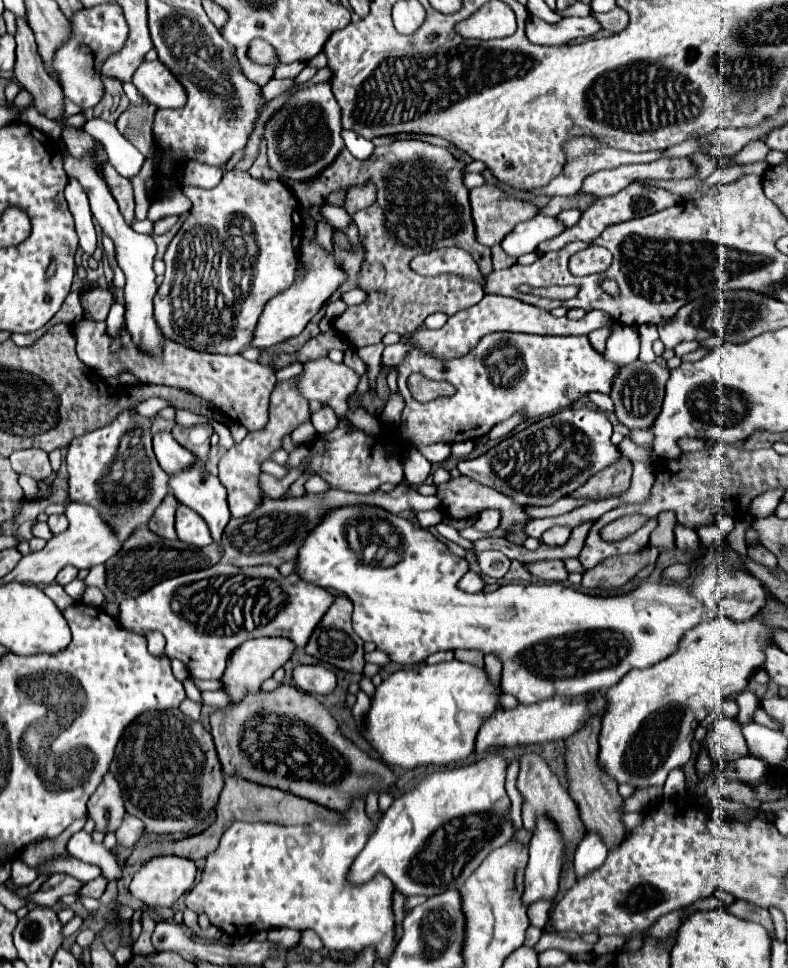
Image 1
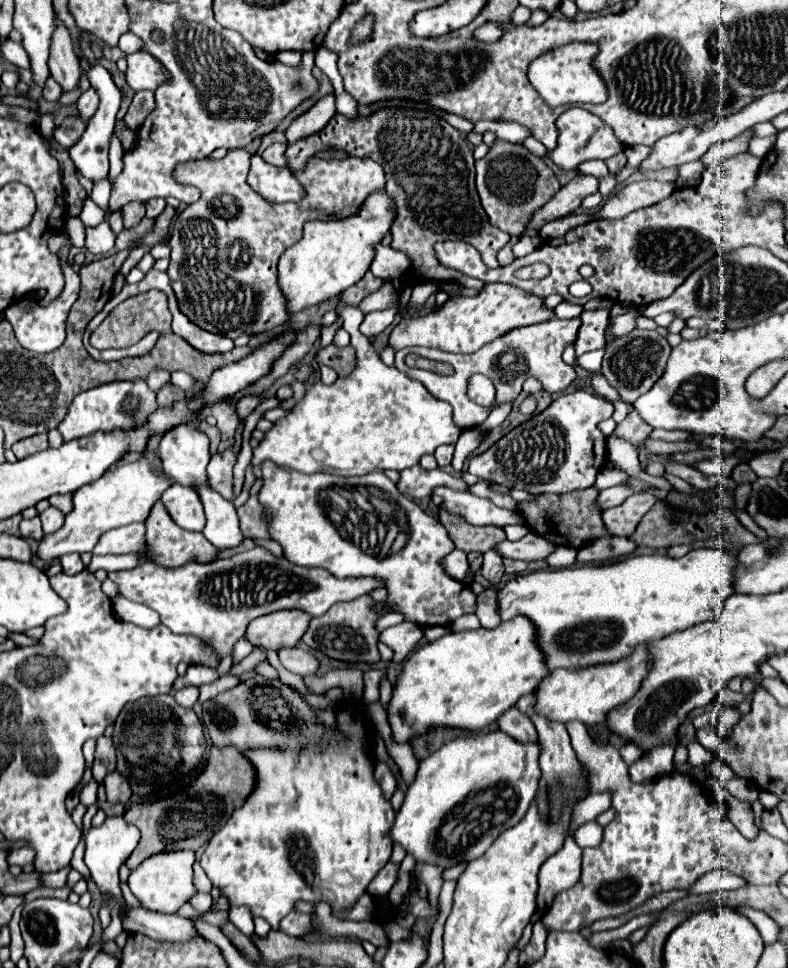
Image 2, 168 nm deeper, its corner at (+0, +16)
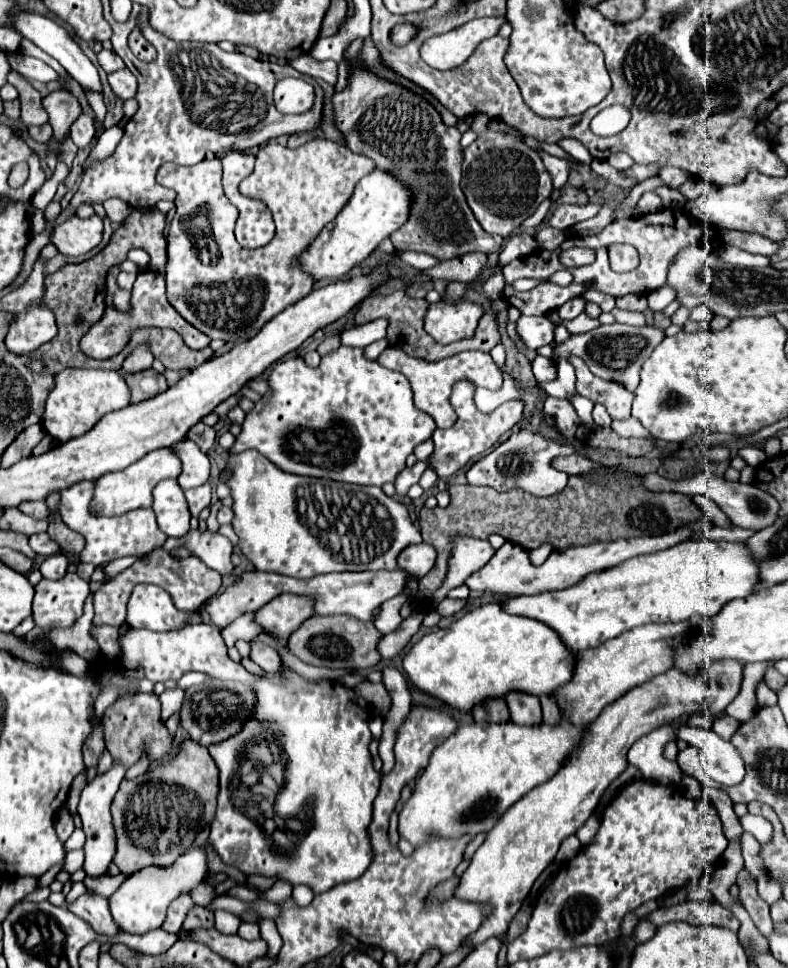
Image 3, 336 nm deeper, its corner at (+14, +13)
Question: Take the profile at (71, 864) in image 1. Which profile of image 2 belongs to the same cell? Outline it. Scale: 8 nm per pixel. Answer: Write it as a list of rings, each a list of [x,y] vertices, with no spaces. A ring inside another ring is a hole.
[[[15,848],[15,850],[9,850],[7,862],[9,862],[9,866],[13,866],[13,864],[25,866],[25,864],[33,864],[33,858],[35,858],[35,852],[31,848]]]

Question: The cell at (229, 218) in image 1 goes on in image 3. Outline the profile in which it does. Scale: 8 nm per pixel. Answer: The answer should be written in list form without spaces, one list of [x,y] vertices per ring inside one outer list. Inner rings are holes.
[[[313,139],[299,149],[287,149],[275,141],[265,143],[255,161],[255,171],[243,181],[241,191],[253,197],[261,197],[265,205],[273,213],[275,221],[275,237],[257,249],[245,249],[235,241],[235,221],[237,221],[237,207],[225,197],[221,187],[221,159],[203,159],[193,167],[181,167],[175,163],[163,163],[157,171],[157,183],[169,189],[175,189],[177,199],[177,213],[169,223],[167,233],[167,267],[165,267],[165,281],[167,281],[167,299],[175,307],[175,311],[189,321],[195,329],[205,333],[209,339],[223,339],[223,341],[245,341],[255,337],[259,329],[271,321],[277,313],[287,309],[289,305],[297,303],[305,295],[311,293],[313,281],[303,271],[295,267],[295,257],[317,237],[325,223],[329,223],[343,205],[349,201],[353,187],[357,181],[369,171],[375,169],[375,163],[365,155],[351,153],[345,145],[337,145],[327,139]]]

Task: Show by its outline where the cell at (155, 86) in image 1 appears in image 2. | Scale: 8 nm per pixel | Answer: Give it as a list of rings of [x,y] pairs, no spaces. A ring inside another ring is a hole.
[[[135,52],[127,56],[127,84],[139,92],[139,90],[155,90],[163,80],[167,80],[167,74],[163,72],[163,66],[153,58],[147,56],[147,52]]]

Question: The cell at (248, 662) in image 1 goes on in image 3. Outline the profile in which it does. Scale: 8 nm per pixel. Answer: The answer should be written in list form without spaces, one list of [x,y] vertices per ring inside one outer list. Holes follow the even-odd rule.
[[[283,593],[259,611],[255,611],[257,625],[263,627],[265,633],[271,633],[279,639],[289,639],[289,635],[313,615],[313,599]]]

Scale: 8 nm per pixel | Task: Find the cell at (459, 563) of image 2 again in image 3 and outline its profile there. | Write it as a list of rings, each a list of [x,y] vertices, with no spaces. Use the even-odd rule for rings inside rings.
[[[419,543],[419,545],[411,545],[407,547],[401,555],[399,555],[399,567],[403,571],[409,571],[409,575],[421,579],[427,575],[427,571],[433,567],[437,559],[437,551],[435,547],[427,545],[427,543]]]

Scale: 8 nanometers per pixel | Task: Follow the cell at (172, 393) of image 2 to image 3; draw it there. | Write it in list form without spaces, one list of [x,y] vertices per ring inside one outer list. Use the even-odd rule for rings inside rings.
[[[147,369],[137,375],[125,375],[125,379],[127,379],[127,385],[131,387],[133,403],[141,403],[141,401],[151,399],[169,389],[165,377],[161,373],[157,373],[155,369]]]

